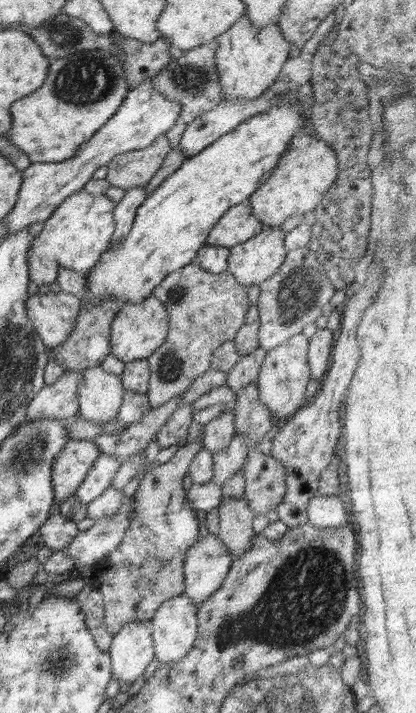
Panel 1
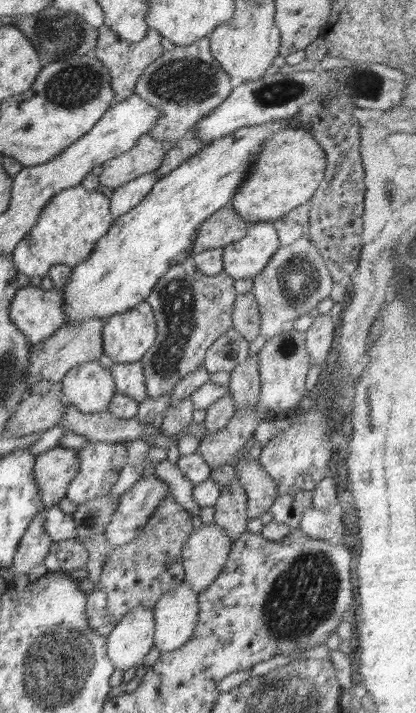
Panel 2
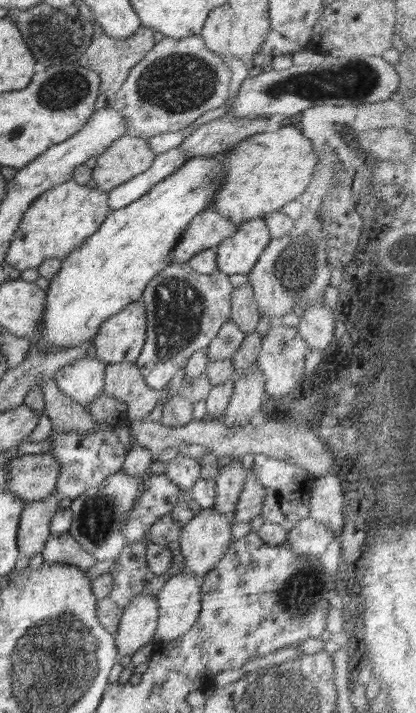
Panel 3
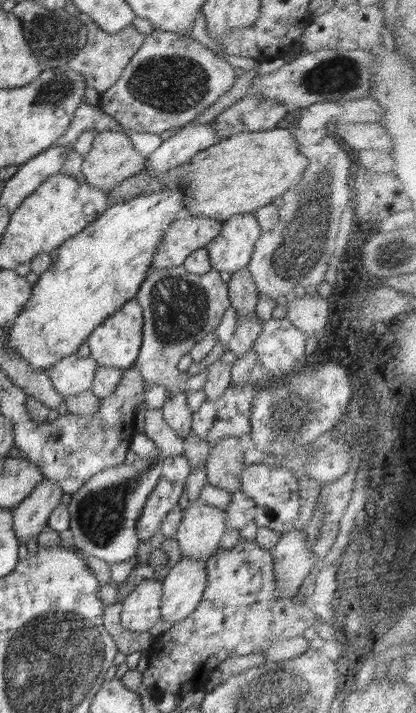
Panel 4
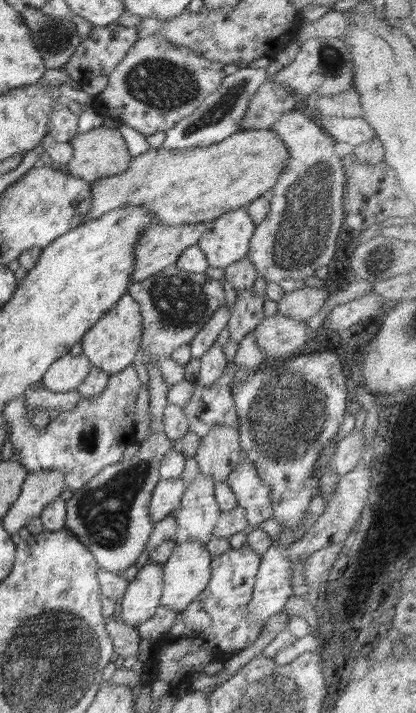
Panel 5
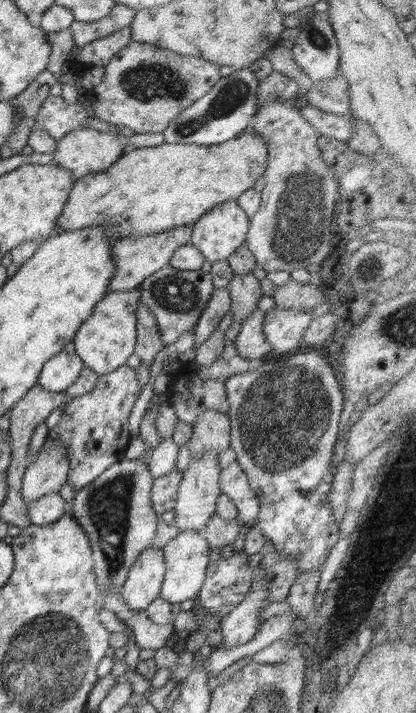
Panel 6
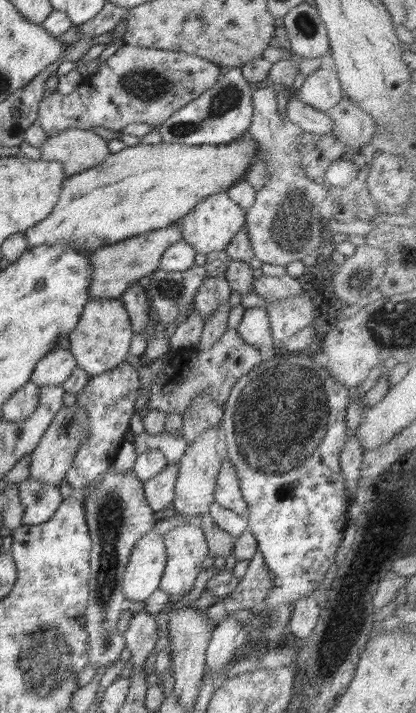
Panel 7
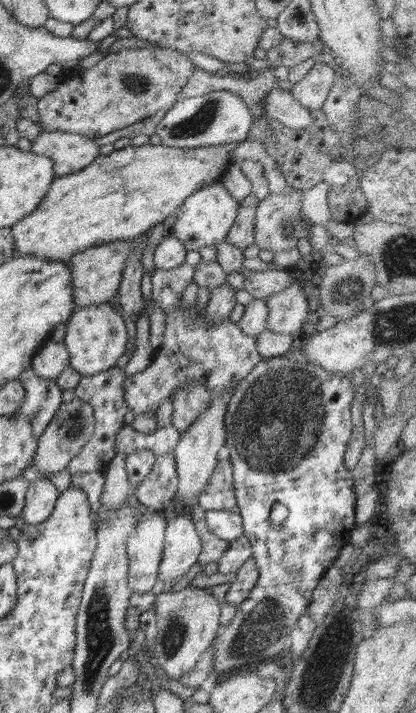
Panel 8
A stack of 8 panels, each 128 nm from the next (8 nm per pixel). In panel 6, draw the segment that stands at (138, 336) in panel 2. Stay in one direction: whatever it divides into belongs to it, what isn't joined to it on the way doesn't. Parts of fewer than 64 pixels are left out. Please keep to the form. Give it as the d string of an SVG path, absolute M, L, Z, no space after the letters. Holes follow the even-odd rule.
M138 286L129 291L108 293L94 305L92 314L78 327L73 338L74 352L81 358L84 367L91 368L101 375L126 364L137 341L135 312L140 297L141 288Z

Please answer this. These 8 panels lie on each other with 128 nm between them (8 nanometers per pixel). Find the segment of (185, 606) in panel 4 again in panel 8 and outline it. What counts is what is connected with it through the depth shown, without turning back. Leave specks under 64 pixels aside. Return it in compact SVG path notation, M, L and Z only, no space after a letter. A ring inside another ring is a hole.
M178 514L167 522L165 528L165 541L162 562L158 567L159 579L163 582L179 580L183 584L183 576L198 562L198 556L202 550L200 535L196 532L195 524L191 517Z

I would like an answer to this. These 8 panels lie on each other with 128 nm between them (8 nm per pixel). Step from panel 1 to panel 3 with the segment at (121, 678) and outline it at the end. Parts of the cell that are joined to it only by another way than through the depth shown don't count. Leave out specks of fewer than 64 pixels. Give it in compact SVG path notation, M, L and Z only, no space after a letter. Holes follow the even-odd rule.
M137 594L124 608L121 616L119 631L114 634L115 643L118 647L120 657L131 656L142 648L155 636L158 620L157 597L151 594Z

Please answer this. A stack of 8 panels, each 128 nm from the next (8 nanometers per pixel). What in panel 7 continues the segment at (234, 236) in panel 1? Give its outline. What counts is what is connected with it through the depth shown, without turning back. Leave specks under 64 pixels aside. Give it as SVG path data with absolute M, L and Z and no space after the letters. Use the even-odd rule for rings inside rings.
M170 226L137 234L96 249L89 256L92 267L92 280L88 287L89 298L107 298L108 300L120 298L121 294L134 281L138 281L143 276L150 275L153 270L158 269L162 253L180 239L182 239L180 226Z

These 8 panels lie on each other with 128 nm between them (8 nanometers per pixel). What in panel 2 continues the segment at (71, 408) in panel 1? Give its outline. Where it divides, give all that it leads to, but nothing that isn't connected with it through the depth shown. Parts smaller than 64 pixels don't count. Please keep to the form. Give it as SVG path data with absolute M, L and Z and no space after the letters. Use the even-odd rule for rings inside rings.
M60 383L44 395L24 395L18 411L8 418L5 434L16 437L41 435L42 432L60 425L66 410L71 408Z

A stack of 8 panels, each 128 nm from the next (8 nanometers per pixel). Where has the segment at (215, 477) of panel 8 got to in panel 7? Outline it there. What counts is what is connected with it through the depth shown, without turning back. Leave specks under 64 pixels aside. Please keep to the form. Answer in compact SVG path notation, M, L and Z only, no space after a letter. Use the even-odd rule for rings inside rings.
M229 459L221 462L213 502L220 503L220 506L240 516L247 514L247 504L246 501L242 499L242 493L240 493L238 475L236 475L236 469L232 466L232 462L230 462Z

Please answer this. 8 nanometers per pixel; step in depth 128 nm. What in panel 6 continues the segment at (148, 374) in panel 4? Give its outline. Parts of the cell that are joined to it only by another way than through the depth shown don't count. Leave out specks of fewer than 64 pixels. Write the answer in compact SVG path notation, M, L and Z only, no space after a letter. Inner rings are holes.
M170 264L157 270L152 276L145 278L140 284L139 298L154 315L159 328L163 346L174 344L179 336L196 325L202 311L210 300L214 283L212 275L207 271L178 270Z

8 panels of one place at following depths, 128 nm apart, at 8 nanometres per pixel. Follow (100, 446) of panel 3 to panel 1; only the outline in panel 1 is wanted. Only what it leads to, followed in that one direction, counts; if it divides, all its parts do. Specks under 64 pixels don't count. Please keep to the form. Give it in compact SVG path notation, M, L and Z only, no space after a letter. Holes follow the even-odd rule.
M105 453L100 454L96 464L91 466L92 470L84 478L84 482L78 486L75 496L85 505L98 498L112 485L120 465L114 456Z

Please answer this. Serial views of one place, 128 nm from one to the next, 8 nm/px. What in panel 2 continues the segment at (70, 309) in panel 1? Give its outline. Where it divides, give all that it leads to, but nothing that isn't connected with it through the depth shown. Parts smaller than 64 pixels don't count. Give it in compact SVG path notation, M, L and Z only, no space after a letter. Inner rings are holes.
M29 284L16 291L9 304L8 314L33 345L59 332L61 326L68 322L63 304L63 293L60 290L45 290Z

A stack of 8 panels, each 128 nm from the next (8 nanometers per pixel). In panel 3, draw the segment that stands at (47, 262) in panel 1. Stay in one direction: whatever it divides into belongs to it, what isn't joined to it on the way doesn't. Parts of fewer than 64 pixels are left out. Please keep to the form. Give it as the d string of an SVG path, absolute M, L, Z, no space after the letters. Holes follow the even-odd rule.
M74 179L49 188L40 194L39 197L36 197L36 200L32 202L32 206L24 213L6 251L5 261L16 270L24 271L28 268L38 268L42 261L50 257L62 260L67 257L71 250L80 246L81 242L84 242L98 230L101 222L104 222L110 211L107 193L98 188L89 188Z

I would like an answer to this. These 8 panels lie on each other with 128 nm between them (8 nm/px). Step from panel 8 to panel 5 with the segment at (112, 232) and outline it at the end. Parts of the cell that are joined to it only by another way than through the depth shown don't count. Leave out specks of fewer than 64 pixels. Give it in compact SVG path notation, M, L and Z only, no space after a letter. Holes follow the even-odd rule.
M239 130L222 142L187 149L150 149L133 156L122 174L96 179L91 190L90 219L123 207L144 206L156 223L168 226L207 223L224 212L246 209L249 202L276 184L289 159L284 142L273 130Z

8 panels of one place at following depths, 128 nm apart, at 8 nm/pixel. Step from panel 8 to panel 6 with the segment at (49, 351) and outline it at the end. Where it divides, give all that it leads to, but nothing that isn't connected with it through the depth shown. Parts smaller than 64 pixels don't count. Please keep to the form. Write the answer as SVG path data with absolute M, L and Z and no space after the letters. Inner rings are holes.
M62 350L44 363L37 382L46 390L62 392L80 376L83 367L81 358L75 352Z

